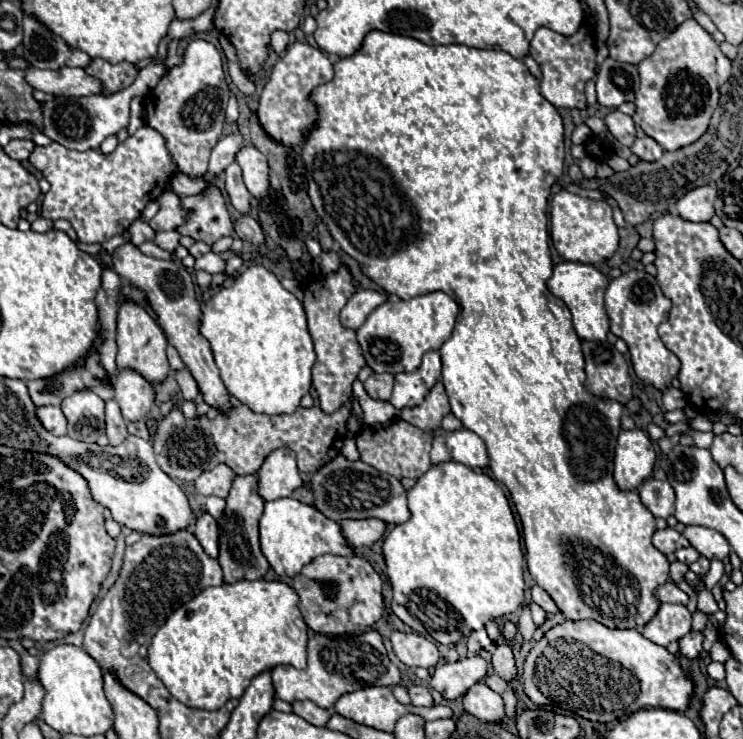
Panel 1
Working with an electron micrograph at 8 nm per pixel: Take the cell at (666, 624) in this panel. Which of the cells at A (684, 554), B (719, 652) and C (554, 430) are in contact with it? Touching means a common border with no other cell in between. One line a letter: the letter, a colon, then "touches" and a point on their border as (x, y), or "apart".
A: apart
B: apart
C: touches (651, 618)

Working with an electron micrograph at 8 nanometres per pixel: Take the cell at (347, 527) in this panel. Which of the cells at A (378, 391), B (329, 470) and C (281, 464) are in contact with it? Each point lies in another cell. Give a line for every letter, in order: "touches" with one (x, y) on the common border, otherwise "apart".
A: apart
B: touches (365, 518)
C: apart

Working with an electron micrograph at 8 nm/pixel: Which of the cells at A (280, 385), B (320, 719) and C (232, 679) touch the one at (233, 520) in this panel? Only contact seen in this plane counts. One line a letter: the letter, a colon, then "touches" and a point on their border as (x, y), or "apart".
A: apart
B: apart
C: touches (243, 579)

